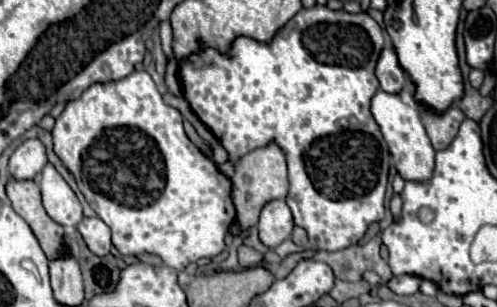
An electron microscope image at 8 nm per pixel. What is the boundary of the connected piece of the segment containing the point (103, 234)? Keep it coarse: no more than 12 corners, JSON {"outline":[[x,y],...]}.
{"outline":[[84,217],[78,231],[88,249],[110,253],[110,229],[98,217]]}

